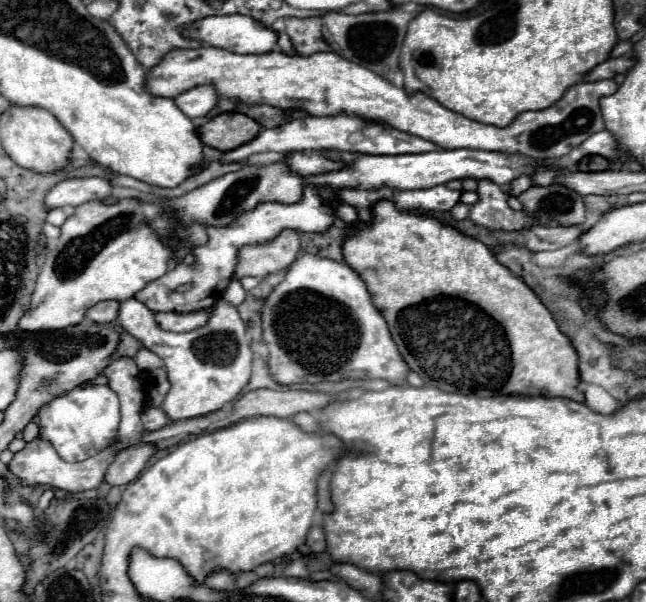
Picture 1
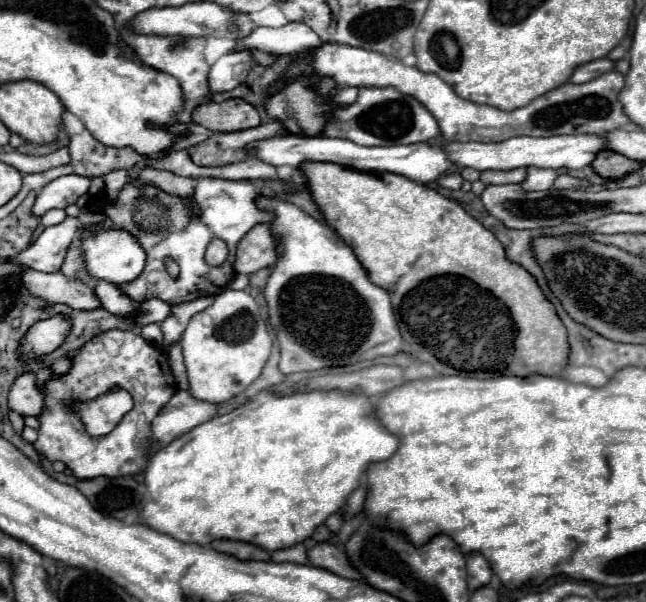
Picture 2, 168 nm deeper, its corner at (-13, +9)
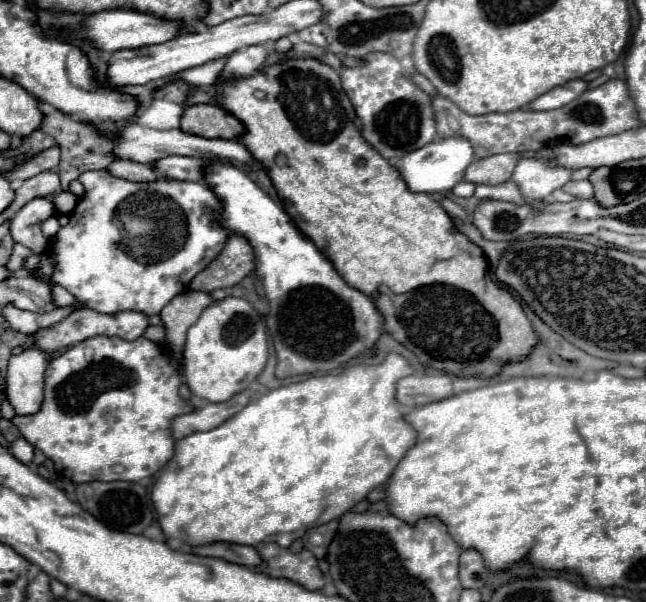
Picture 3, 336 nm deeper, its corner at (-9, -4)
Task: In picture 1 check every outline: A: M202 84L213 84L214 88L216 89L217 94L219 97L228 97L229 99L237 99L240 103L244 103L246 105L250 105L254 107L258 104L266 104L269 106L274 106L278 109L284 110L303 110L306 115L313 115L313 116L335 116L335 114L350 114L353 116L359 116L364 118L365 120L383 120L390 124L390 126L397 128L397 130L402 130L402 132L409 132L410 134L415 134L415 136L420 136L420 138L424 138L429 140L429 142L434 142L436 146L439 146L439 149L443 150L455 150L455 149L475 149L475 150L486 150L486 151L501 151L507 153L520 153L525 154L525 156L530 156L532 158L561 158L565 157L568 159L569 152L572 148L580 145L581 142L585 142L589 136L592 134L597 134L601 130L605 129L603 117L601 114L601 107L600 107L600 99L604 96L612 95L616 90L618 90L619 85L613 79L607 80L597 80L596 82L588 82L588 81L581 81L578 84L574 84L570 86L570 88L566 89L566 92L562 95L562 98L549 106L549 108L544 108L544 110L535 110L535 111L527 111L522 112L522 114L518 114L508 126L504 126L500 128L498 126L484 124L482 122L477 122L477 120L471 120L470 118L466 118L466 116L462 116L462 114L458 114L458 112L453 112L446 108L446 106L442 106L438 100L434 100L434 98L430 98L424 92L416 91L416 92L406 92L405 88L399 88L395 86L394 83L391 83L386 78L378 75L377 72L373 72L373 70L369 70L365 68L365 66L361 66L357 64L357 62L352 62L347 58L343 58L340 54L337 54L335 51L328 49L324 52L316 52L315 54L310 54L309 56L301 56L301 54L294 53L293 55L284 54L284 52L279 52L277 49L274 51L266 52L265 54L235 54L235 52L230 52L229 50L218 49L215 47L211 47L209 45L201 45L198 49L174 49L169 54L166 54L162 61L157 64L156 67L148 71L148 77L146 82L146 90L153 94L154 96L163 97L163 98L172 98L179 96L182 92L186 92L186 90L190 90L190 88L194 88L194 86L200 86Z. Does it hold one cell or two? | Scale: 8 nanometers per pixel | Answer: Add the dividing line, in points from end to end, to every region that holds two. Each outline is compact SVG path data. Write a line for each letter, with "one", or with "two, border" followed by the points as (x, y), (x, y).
A: one

